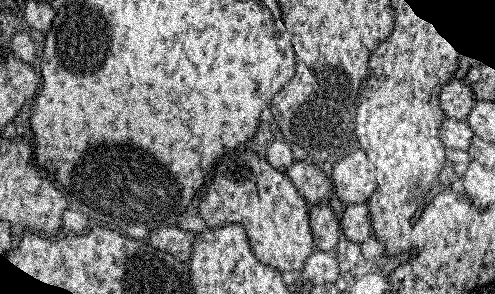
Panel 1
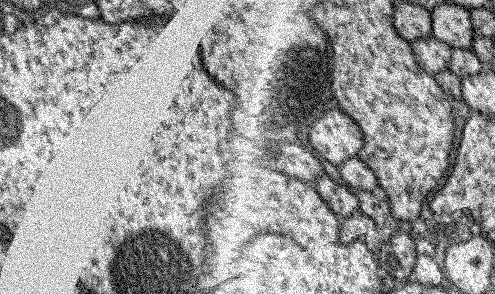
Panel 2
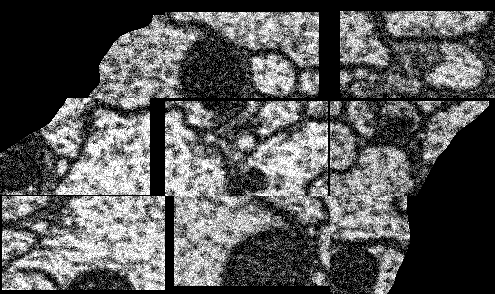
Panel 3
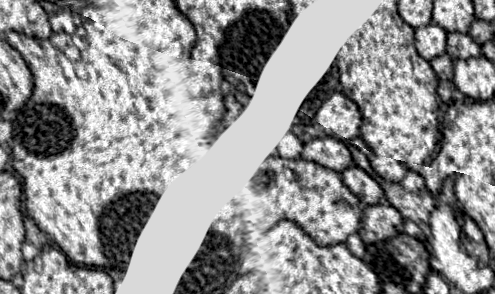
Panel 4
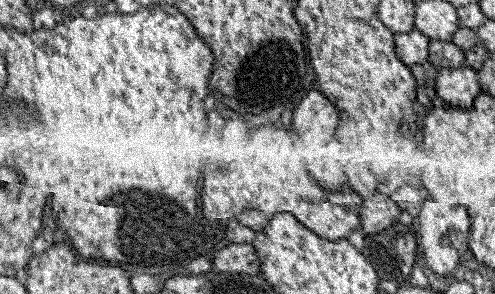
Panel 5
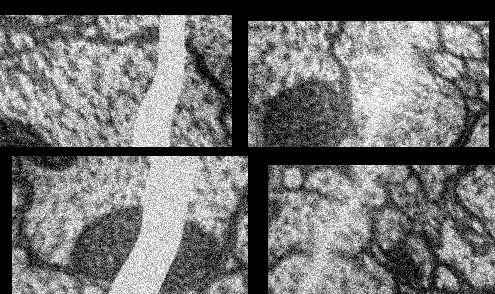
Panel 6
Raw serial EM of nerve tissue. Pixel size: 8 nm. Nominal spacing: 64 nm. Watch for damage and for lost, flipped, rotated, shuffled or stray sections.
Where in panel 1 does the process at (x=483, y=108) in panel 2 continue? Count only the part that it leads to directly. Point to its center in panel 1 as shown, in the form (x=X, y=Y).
(x=485, y=185)

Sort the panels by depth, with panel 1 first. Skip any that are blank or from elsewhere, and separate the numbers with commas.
1, 5, 4, 6, 3, 2

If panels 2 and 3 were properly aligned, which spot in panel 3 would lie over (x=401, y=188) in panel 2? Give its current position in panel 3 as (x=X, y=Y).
(x=365, y=55)

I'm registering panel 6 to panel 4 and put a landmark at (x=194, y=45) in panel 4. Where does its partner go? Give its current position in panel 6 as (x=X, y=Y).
(x=226, y=106)

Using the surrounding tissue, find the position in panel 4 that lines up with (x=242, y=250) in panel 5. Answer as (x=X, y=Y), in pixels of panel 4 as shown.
(x=250, y=278)

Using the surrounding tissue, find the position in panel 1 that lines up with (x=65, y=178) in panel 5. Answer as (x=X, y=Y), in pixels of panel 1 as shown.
(x=79, y=103)

